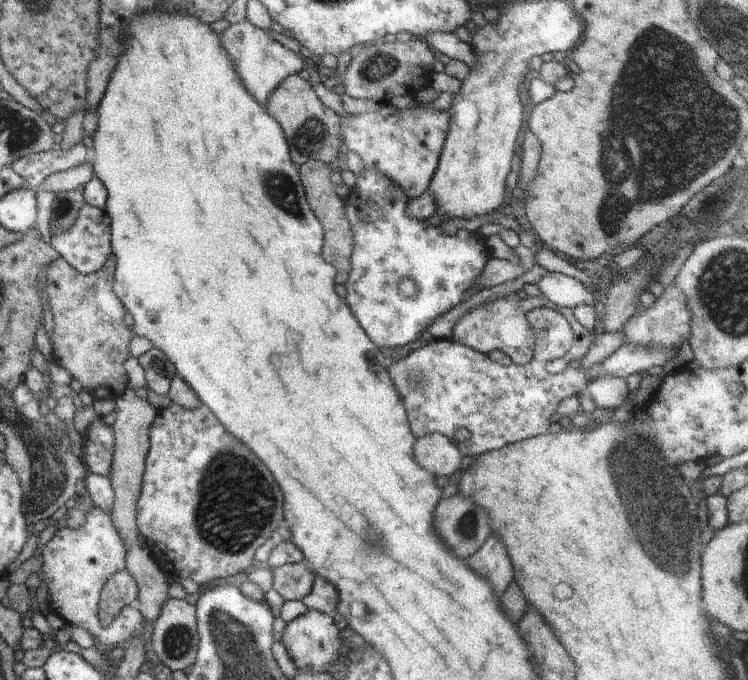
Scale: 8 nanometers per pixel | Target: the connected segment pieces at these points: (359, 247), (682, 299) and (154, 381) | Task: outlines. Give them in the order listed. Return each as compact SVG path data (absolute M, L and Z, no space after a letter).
M366 167L364 173L356 178L356 184L344 202L354 241L350 278L345 282L346 304L376 346L406 346L422 336L425 326L431 325L435 318L470 294L471 284L480 276L490 257L485 244L487 238L482 236L480 244L474 232L444 236L440 232L440 224L434 227L430 226L428 219L419 221L409 217L407 204L410 199L407 194L375 167Z
M673 283L663 287L663 292L655 298L650 308L634 313L623 326L624 343L642 345L652 349L676 349L691 337L691 310L685 294Z
M156 348L148 350L137 359L145 372L146 388L158 394L167 394L171 380L177 373L172 361Z

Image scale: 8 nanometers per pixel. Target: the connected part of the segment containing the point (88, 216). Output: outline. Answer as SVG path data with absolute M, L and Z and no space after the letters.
M86 202L80 207L78 220L67 231L54 233L51 236L51 245L66 261L71 263L77 271L87 275L102 268L111 255L111 228L110 217L105 210L88 205Z

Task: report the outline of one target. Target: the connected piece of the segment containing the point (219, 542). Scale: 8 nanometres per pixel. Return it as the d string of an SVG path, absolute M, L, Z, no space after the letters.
M172 401L166 408L158 411L149 435L150 446L145 458L145 473L143 474L141 493L137 502L136 522L139 534L144 536L146 547L160 570L166 576L175 580L190 578L192 582L196 582L202 589L210 581L224 581L228 576L234 576L234 574L238 574L242 570L248 571L255 564L256 550L268 539L275 536L276 528L280 526L282 516L284 516L284 512L282 512L282 500L284 500L282 490L278 488L278 484L272 478L270 470L246 446L242 446L240 440L232 438L232 434L228 434L228 430L220 424L218 417L202 402L196 408L187 409Z

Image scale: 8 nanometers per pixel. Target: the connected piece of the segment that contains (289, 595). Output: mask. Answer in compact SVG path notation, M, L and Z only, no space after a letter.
M305 561L283 564L272 572L273 589L286 601L301 601L311 591L315 579Z

